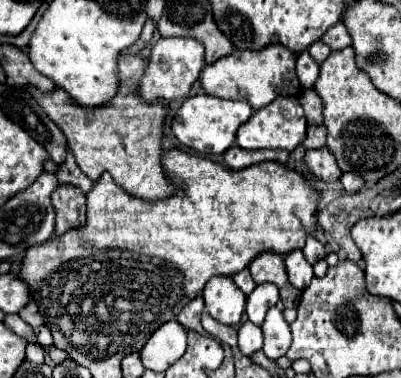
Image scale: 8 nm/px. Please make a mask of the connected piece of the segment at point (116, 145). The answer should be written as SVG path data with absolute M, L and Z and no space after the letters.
M126 53L120 57L120 91L110 101L110 105L100 107L82 107L72 101L72 97L56 89L52 93L40 93L36 87L28 87L38 105L46 111L46 115L64 131L68 139L68 147L72 149L78 167L92 179L98 181L104 171L108 171L118 185L122 185L128 193L144 199L166 199L172 197L176 187L172 187L170 179L162 167L162 127L166 119L164 105L154 105L144 101L138 95L140 77L146 69L146 59L140 55Z

